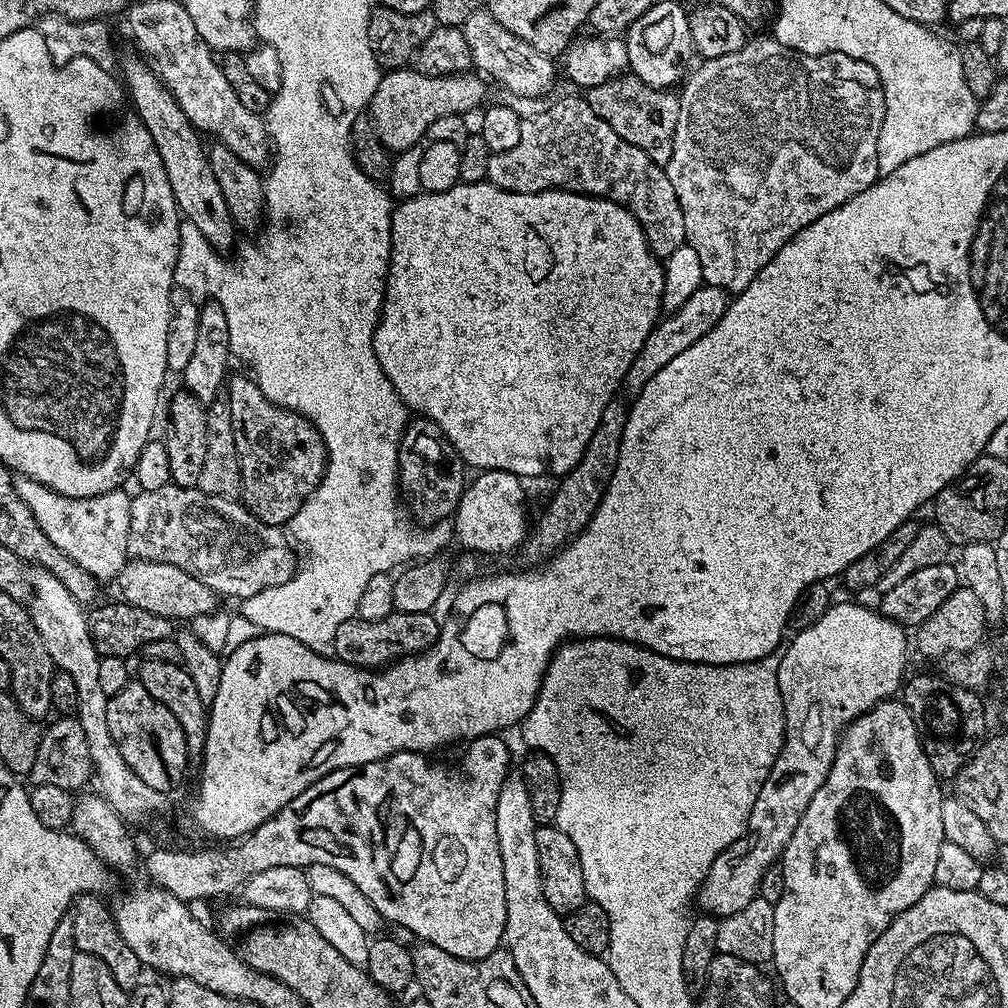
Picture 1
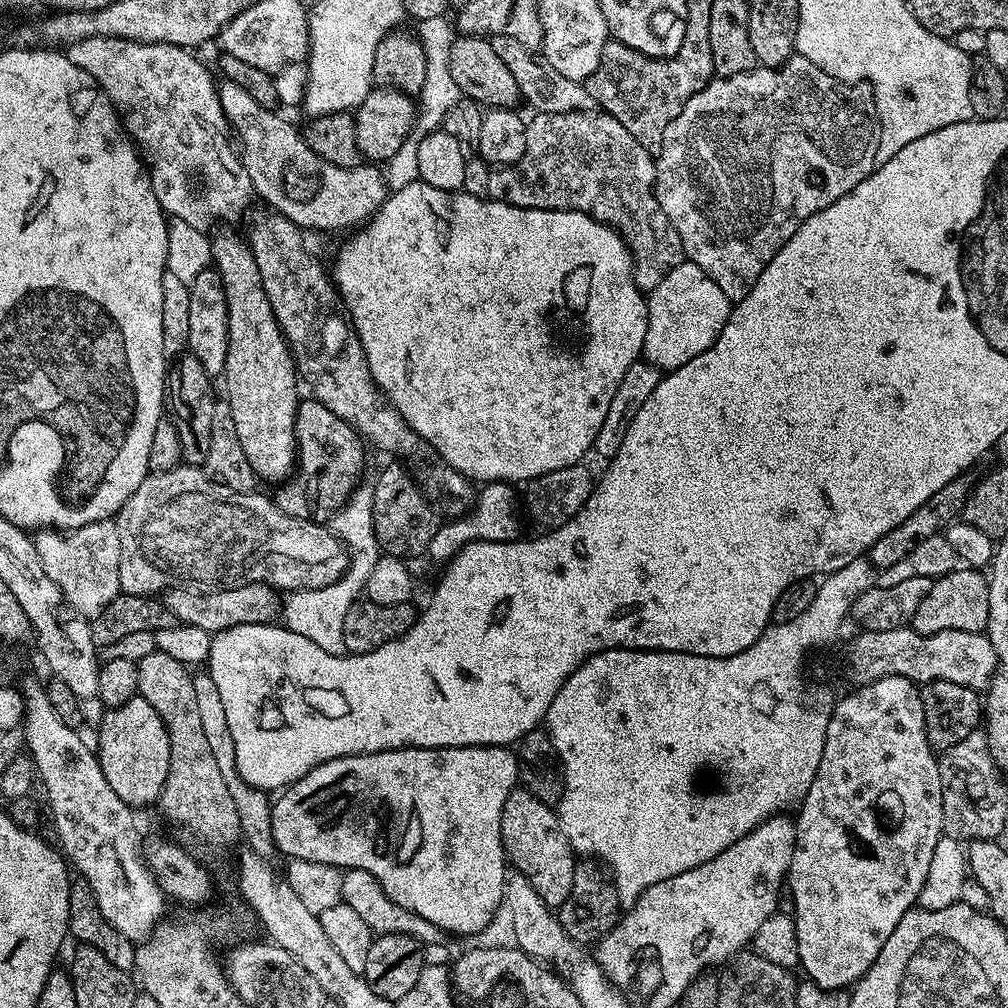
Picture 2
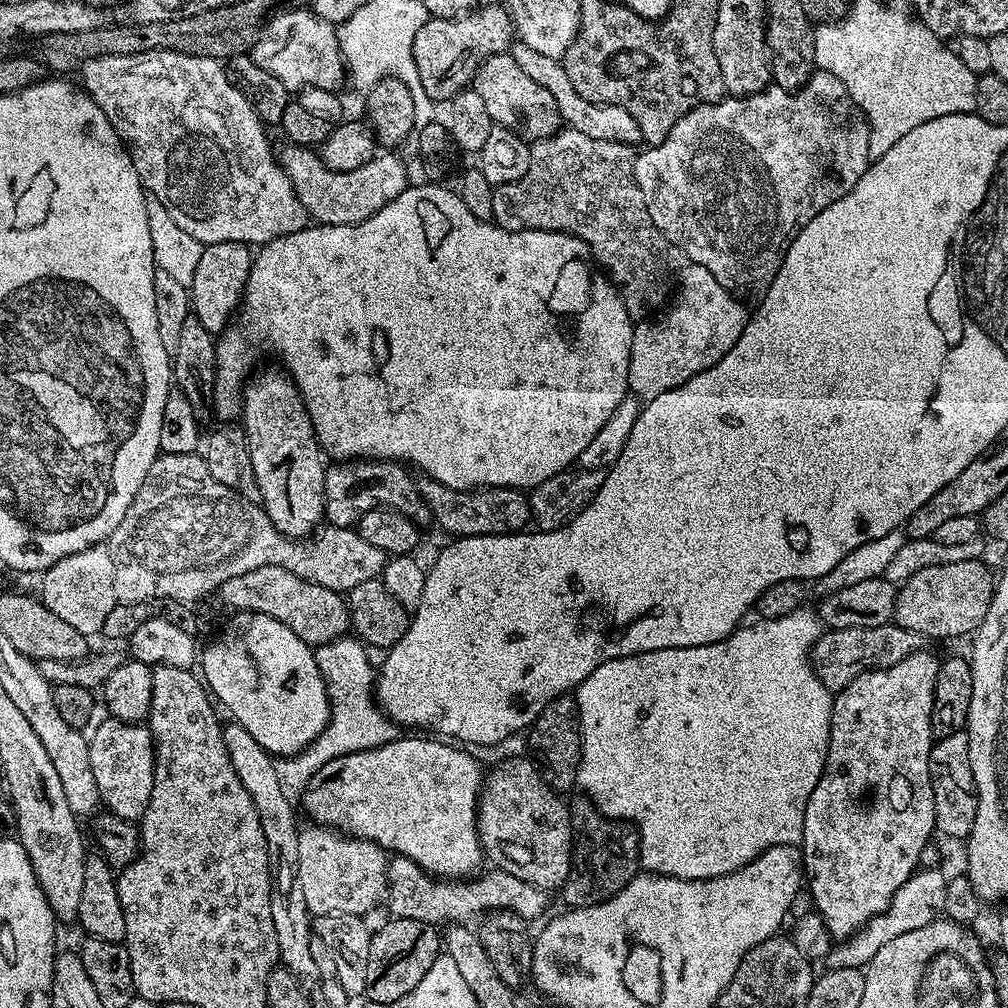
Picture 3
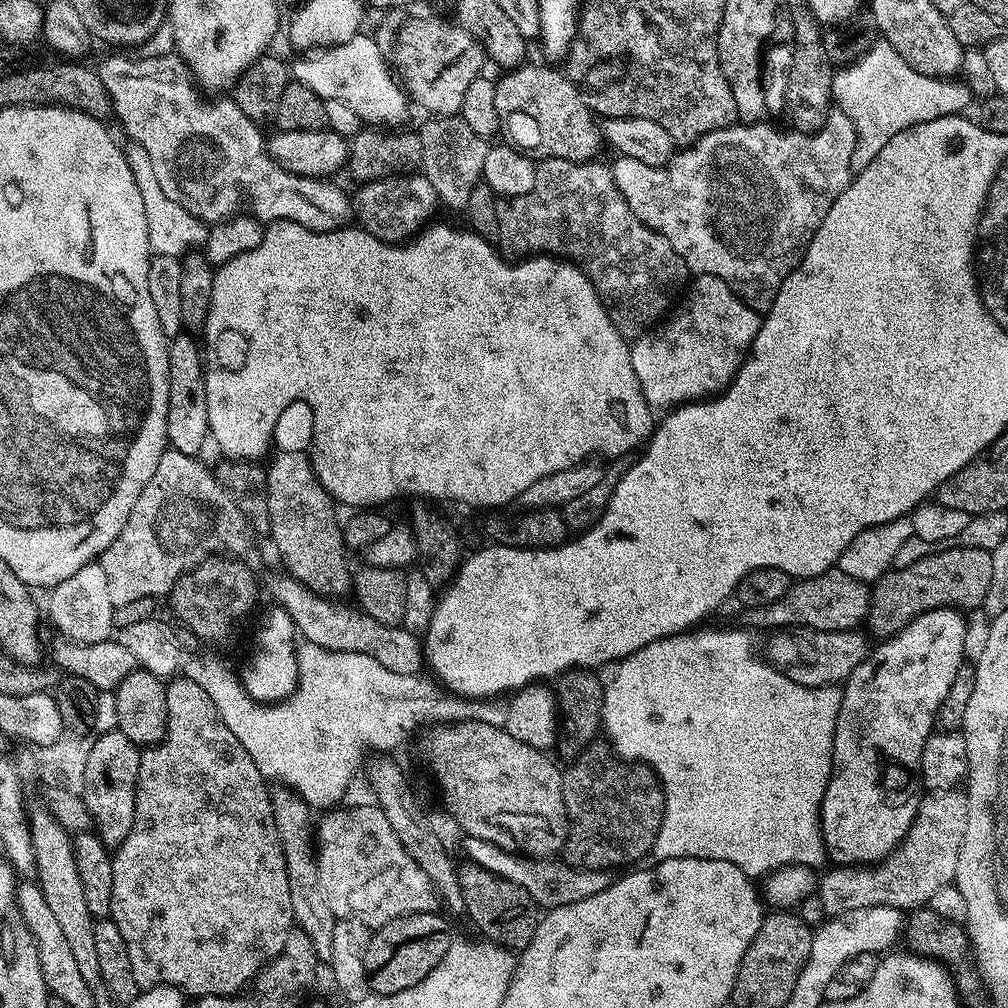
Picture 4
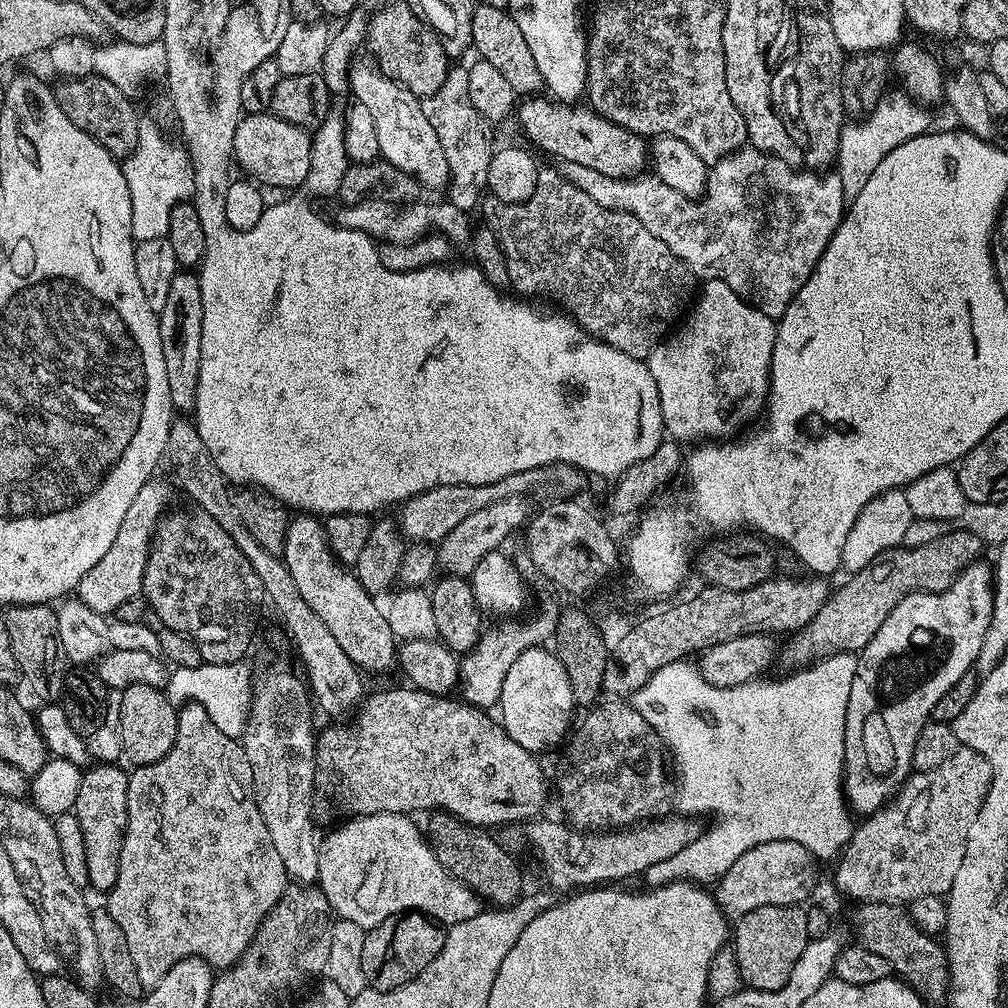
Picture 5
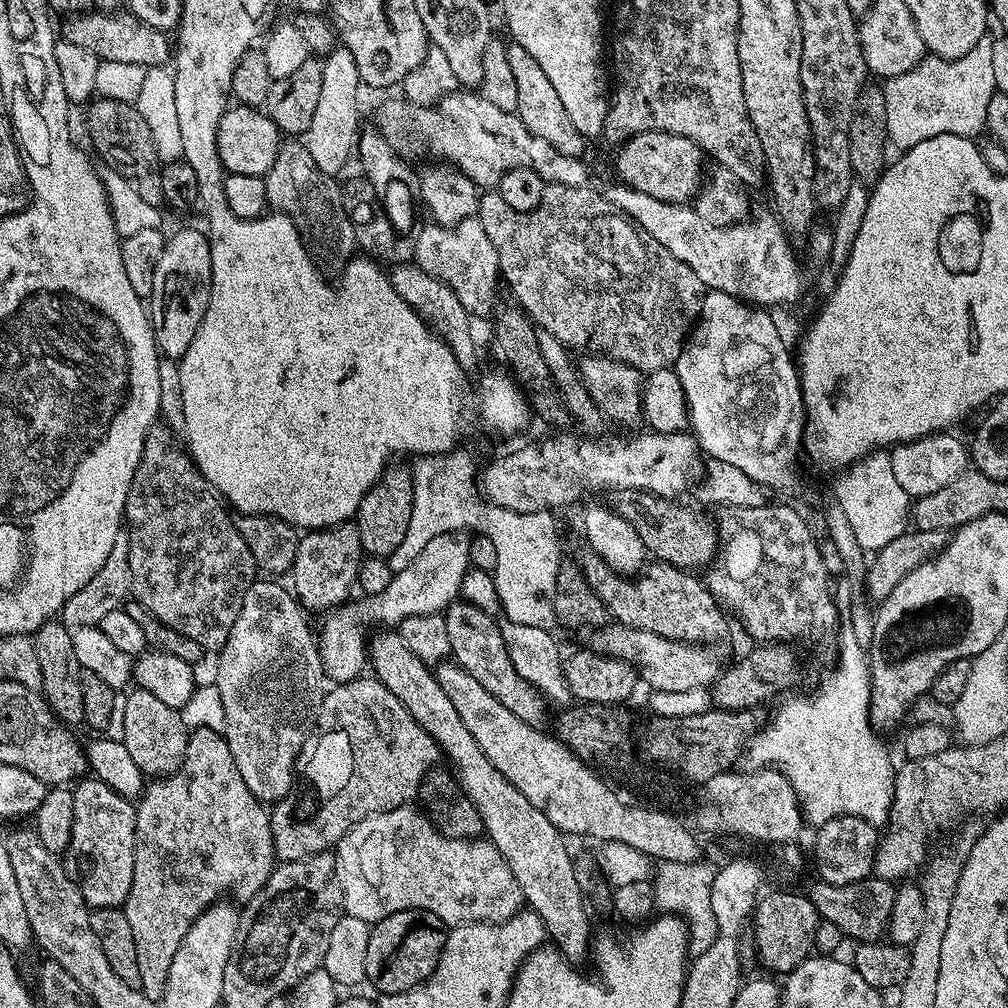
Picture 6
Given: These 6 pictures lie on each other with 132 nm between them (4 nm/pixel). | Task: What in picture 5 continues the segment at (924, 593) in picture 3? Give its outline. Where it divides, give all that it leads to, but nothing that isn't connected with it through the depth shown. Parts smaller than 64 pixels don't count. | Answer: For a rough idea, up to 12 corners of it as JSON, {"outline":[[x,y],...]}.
{"outline":[[959,526],[851,573],[778,652],[799,670],[858,654],[911,592],[981,559]]}

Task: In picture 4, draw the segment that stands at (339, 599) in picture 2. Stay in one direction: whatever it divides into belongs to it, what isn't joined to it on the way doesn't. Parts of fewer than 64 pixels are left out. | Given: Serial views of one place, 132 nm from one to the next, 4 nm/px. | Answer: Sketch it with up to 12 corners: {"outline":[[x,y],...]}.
{"outline":[[296,649],[287,700],[249,698],[216,660],[210,694],[265,781],[335,809],[369,754],[425,726],[496,724],[366,654]]}

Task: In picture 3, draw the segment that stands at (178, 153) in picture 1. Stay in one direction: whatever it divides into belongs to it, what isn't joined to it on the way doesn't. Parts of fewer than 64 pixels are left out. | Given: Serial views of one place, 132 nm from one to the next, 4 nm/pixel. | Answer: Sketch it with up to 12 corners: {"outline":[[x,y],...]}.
{"outline":[[283,371],[253,375],[242,427],[264,513],[293,540],[324,520],[324,460]]}

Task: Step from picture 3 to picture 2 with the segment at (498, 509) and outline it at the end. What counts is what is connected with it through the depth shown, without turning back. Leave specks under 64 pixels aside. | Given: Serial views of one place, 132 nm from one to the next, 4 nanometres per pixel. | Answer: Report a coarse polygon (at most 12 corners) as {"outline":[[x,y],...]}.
{"outline":[[253,207],[248,247],[311,395],[413,464],[445,517],[474,503],[382,402],[338,292],[281,212]]}

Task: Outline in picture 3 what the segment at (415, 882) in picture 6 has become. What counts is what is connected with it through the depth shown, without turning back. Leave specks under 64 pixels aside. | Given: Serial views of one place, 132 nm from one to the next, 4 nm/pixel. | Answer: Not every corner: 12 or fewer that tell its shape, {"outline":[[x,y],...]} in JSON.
{"outline":[[331,828],[298,831],[296,877],[313,917],[368,914],[389,857]]}

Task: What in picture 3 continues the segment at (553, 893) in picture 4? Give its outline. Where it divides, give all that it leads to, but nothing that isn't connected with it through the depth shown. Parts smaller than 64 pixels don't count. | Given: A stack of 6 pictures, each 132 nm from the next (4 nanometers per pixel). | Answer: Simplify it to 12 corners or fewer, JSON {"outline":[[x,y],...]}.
{"outline":[[405,856],[388,865],[395,919],[466,924],[493,910],[536,920],[548,900],[497,868],[435,878]]}

